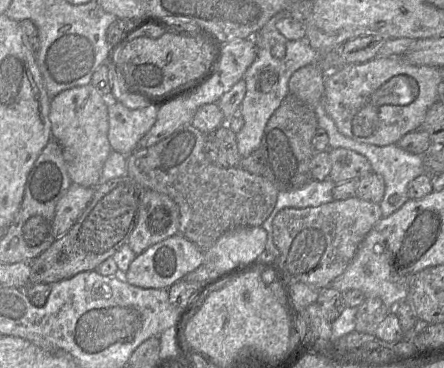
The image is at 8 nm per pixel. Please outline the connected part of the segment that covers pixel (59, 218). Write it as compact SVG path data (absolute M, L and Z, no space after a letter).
M75 183L70 185L56 205L52 221L52 233L55 239L64 235L83 213L93 198L94 188Z

